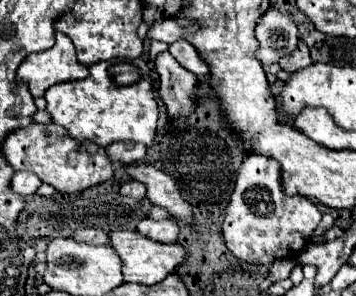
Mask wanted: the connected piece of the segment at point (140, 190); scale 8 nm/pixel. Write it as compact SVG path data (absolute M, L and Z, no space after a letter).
M130 180L130 182L122 184L120 194L122 194L122 196L130 196L130 198L134 198L134 200L142 200L142 198L146 196L146 186L144 186L142 182Z

